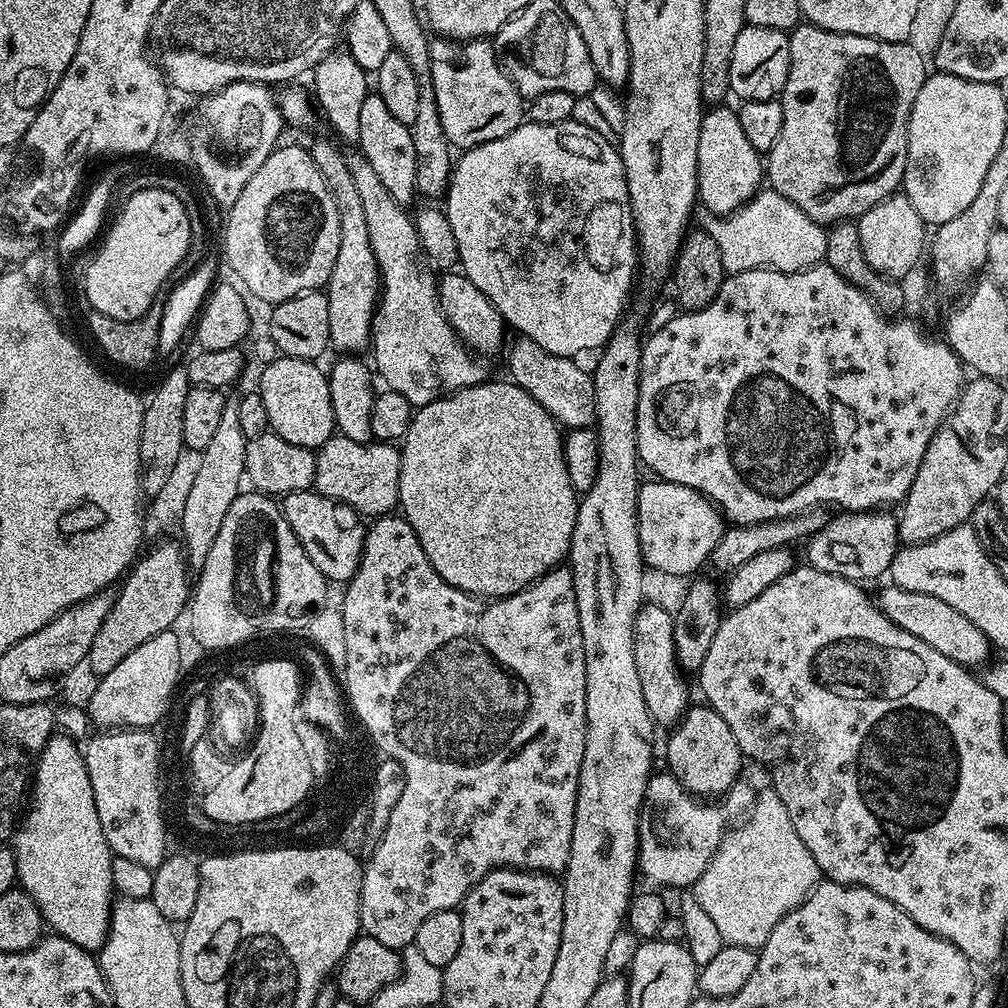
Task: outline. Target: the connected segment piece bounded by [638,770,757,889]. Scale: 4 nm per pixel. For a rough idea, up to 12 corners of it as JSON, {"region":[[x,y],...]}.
{"region":[[667,770],[648,779],[638,872],[691,889],[757,789],[719,802]]}

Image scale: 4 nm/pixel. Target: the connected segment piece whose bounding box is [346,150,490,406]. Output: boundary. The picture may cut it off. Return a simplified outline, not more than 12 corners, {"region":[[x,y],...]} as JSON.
{"region":[[346,166],[380,267],[371,363],[414,406],[485,383],[442,310],[413,217]]}

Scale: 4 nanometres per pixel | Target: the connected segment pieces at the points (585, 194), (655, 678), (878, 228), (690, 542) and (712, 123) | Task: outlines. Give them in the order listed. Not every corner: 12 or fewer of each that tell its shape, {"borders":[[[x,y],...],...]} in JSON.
{"borders":[[[521,122],[455,161],[462,274],[542,350],[638,276],[620,149]],[[641,604],[634,667],[657,725],[690,707],[673,613]],[[903,194],[855,221],[866,262],[904,275],[926,252],[926,225]],[[652,478],[638,494],[645,565],[688,576],[726,521],[690,486]],[[712,106],[698,138],[698,200],[728,216],[766,168],[735,107]]]}

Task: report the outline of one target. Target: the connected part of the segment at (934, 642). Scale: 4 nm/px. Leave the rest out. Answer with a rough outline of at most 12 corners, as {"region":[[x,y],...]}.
{"region":[[887,586],[880,612],[969,670],[992,643],[954,606]]}

